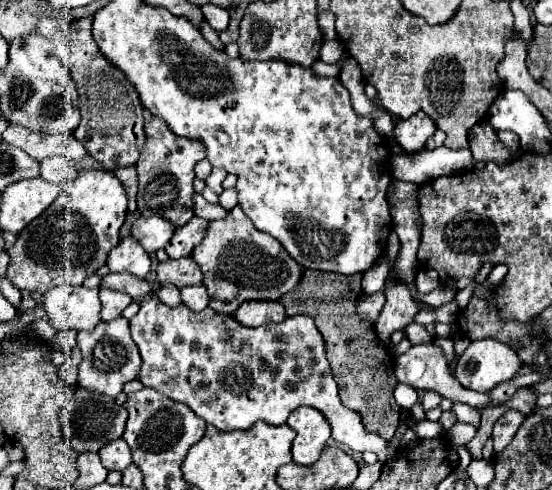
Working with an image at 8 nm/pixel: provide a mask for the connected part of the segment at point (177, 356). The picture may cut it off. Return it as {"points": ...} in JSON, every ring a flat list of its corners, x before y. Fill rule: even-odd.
{"points":[[146,297,140,301,138,315,130,319,130,331,142,355,142,369,138,373,142,385,188,405,198,417,214,425,218,431,244,431,250,429,256,421,280,425,286,423,288,415,296,407,308,405,318,409,328,419,332,427,332,437,348,445,352,451,372,451,378,455,382,465,384,461,392,461,392,457,396,457,398,453,398,447,390,445,376,433,366,431,360,415,340,403,338,385,326,359,324,339,312,317,298,315,288,317,282,323,244,327,232,315,220,315,210,307,206,307,204,311,190,311,186,305,166,307,156,297]]}

